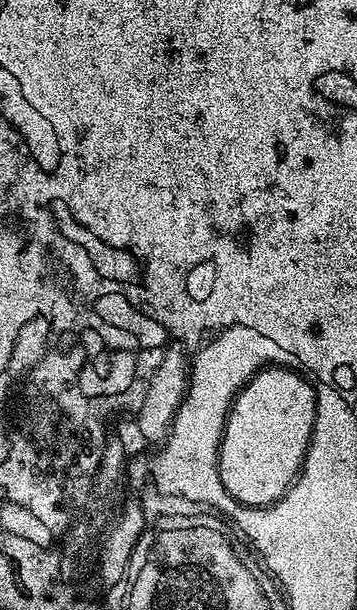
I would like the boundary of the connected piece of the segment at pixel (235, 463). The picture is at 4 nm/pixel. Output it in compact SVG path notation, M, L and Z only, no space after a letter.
M267 366L255 372L250 382L243 386L234 397L234 402L230 405L230 413L226 416L226 426L222 429L222 442L218 446L218 473L220 482L224 482L227 494L247 508L264 508L268 504L275 504L298 479L298 473L302 470L302 464L306 460L306 451L310 449L310 436L314 432L314 415L317 409L318 396L314 392L313 383L307 380L302 373L281 366Z

